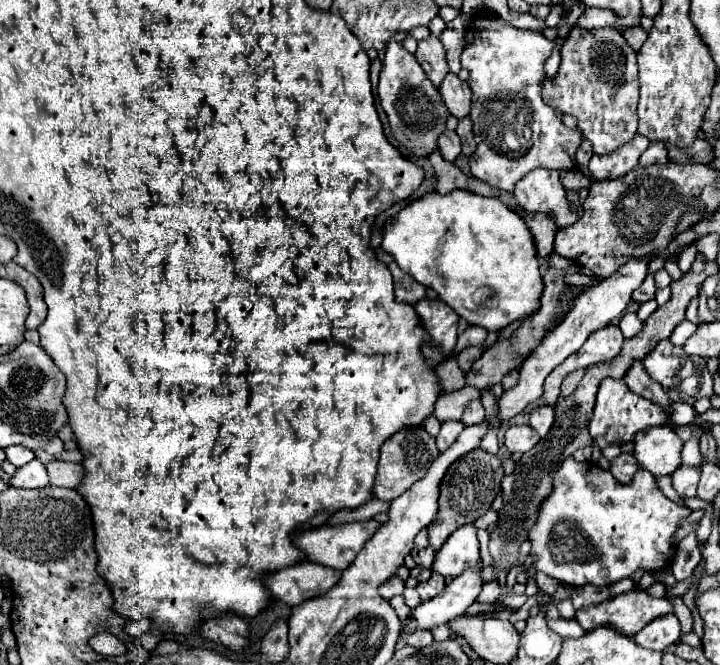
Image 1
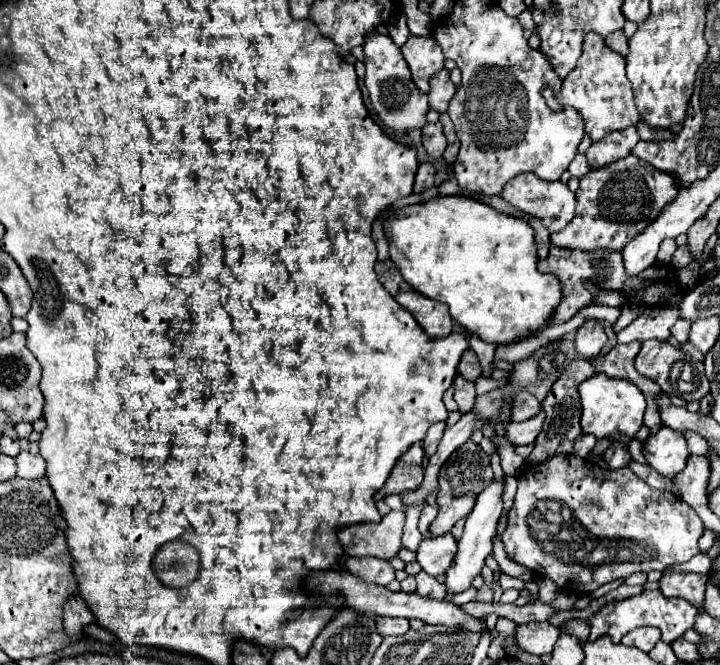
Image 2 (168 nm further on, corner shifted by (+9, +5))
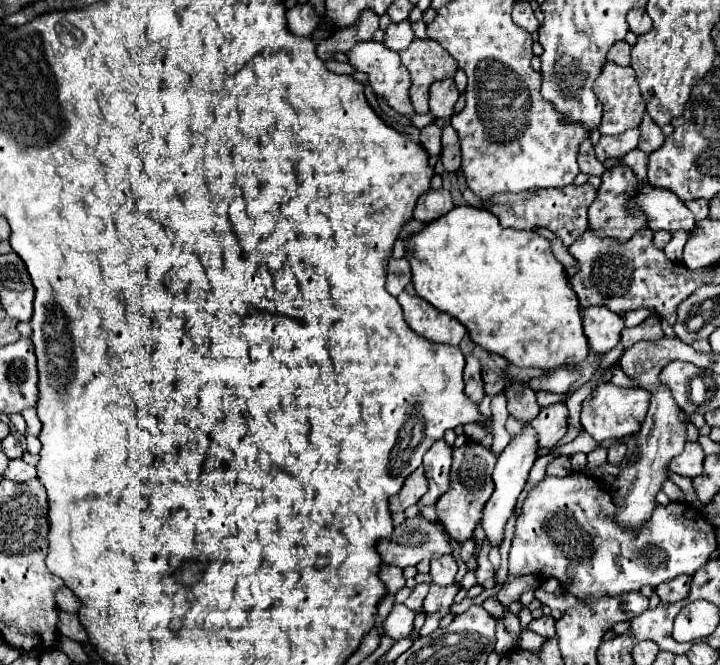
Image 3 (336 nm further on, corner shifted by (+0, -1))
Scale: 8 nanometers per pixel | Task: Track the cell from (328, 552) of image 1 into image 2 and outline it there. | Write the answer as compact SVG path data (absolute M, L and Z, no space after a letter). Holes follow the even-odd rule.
M391 511L381 519L381 523L359 523L349 525L339 531L339 541L345 547L349 557L381 557L393 559L403 549L401 535L403 535L405 513Z

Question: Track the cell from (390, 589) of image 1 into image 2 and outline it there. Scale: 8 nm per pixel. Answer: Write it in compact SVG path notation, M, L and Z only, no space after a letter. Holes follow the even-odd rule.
M349 557L345 565L349 573L361 577L367 583L389 585L395 579L395 569L389 565L389 561L379 557Z

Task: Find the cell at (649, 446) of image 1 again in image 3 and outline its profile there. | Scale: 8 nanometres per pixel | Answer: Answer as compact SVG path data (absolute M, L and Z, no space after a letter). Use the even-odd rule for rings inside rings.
M686 443L684 451L668 463L668 471L694 479L702 473L702 461L704 461L704 451L700 443Z

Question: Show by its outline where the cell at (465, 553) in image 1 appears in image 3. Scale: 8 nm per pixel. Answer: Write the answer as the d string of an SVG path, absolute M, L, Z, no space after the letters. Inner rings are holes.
M446 555L430 563L430 577L436 585L452 585L456 573L458 573L458 563L454 555Z

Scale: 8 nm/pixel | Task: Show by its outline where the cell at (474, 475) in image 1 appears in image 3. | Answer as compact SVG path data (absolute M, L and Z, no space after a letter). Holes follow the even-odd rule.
M468 441L466 445L454 449L452 457L454 457L454 461L452 461L452 469L450 469L450 489L438 499L436 511L438 511L438 519L442 521L446 533L450 537L454 537L458 543L462 543L472 537L474 527L480 523L482 507L494 491L492 471L494 471L498 457L476 441Z

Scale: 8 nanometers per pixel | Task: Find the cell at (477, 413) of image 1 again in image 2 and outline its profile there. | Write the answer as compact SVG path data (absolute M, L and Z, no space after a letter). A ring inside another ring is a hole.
M457 375L455 385L453 385L453 399L457 401L461 413L469 413L475 405L475 399L477 399L475 383L471 383L471 381L463 379L461 375Z

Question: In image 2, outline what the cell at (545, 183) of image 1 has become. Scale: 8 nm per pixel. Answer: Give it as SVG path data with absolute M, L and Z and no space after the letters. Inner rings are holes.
M525 173L525 175L517 175L515 179L511 179L511 183L507 183L507 187L503 187L499 195L511 205L515 205L517 209L521 209L523 213L539 217L543 225L549 229L549 233L561 231L573 219L575 193L571 193L569 187L561 181L543 181L531 173Z

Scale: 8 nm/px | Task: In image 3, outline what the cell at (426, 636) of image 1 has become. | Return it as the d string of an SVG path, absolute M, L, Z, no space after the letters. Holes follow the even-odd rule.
M394 605L394 609L390 611L390 615L384 619L384 635L390 639L404 639L410 637L414 625L414 613L406 607L406 605Z

